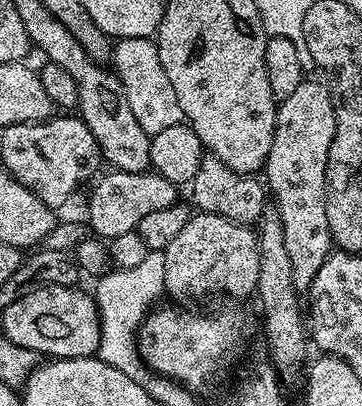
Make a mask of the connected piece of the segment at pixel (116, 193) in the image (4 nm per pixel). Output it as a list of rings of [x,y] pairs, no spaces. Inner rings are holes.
[[[110,170],[107,173],[107,176],[97,177],[98,185],[91,190],[90,201],[86,204],[86,212],[90,215],[89,231],[103,241],[109,242],[115,240],[120,234],[135,231],[140,218],[145,218],[155,210],[164,210],[168,206],[179,203],[179,185],[168,182],[168,178],[159,176],[153,170],[144,172]]]

